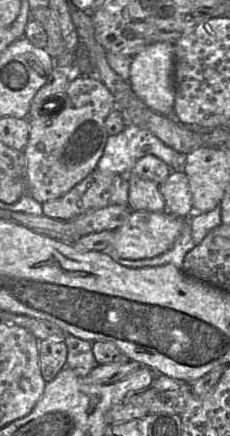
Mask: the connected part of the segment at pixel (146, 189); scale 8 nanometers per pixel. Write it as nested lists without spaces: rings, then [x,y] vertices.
[[[128,175],[128,206],[137,211],[164,211],[166,204],[159,185],[135,175]]]

